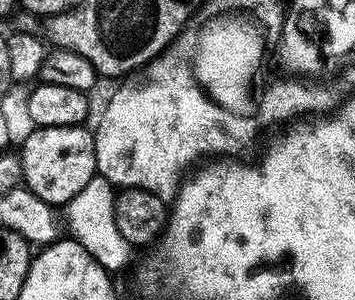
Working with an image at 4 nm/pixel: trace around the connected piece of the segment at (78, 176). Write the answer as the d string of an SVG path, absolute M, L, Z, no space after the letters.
M87 125L58 128L38 126L29 131L24 143L18 147L20 167L24 173L23 185L51 206L64 208L97 175L93 131Z

